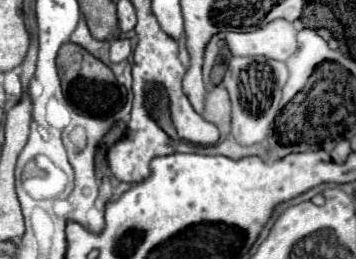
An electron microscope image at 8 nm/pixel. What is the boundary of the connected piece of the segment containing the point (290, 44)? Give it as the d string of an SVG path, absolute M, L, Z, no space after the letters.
M274 20L264 28L252 32L230 32L226 44L232 52L231 59L266 56L286 62L296 50L296 28L286 20Z

